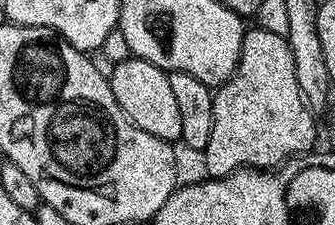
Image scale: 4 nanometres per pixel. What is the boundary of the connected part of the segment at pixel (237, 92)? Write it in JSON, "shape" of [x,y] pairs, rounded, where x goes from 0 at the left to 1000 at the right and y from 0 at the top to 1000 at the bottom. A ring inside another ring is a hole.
{"shape":[[[776,124],[734,129],[713,284],[696,333],[663,382],[645,387],[636,422],[630,622],[618,622],[618,658],[606,671],[609,769],[627,791],[675,791],[681,773],[734,747],[797,756],[836,742],[866,702],[925,680],[937,662],[943,538],[949,529],[893,409],[893,369],[881,356],[881,267],[869,249],[860,169],[821,160],[821,142]]]}

